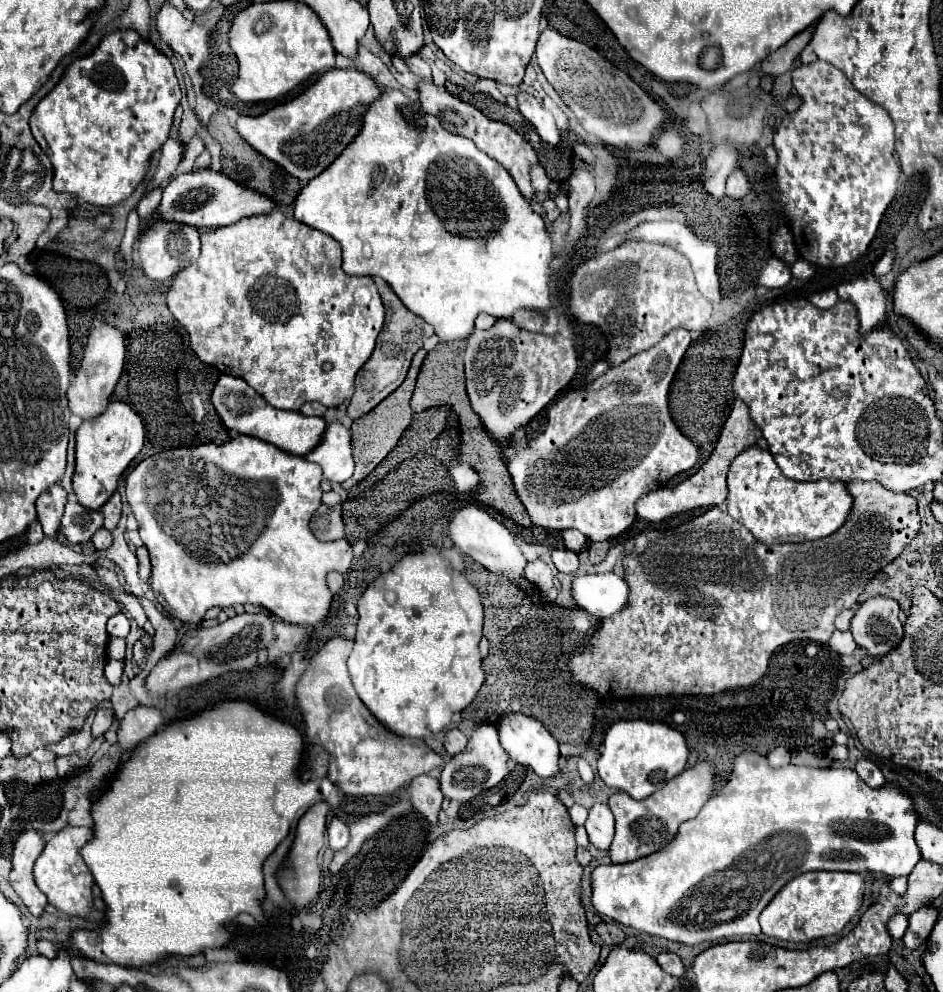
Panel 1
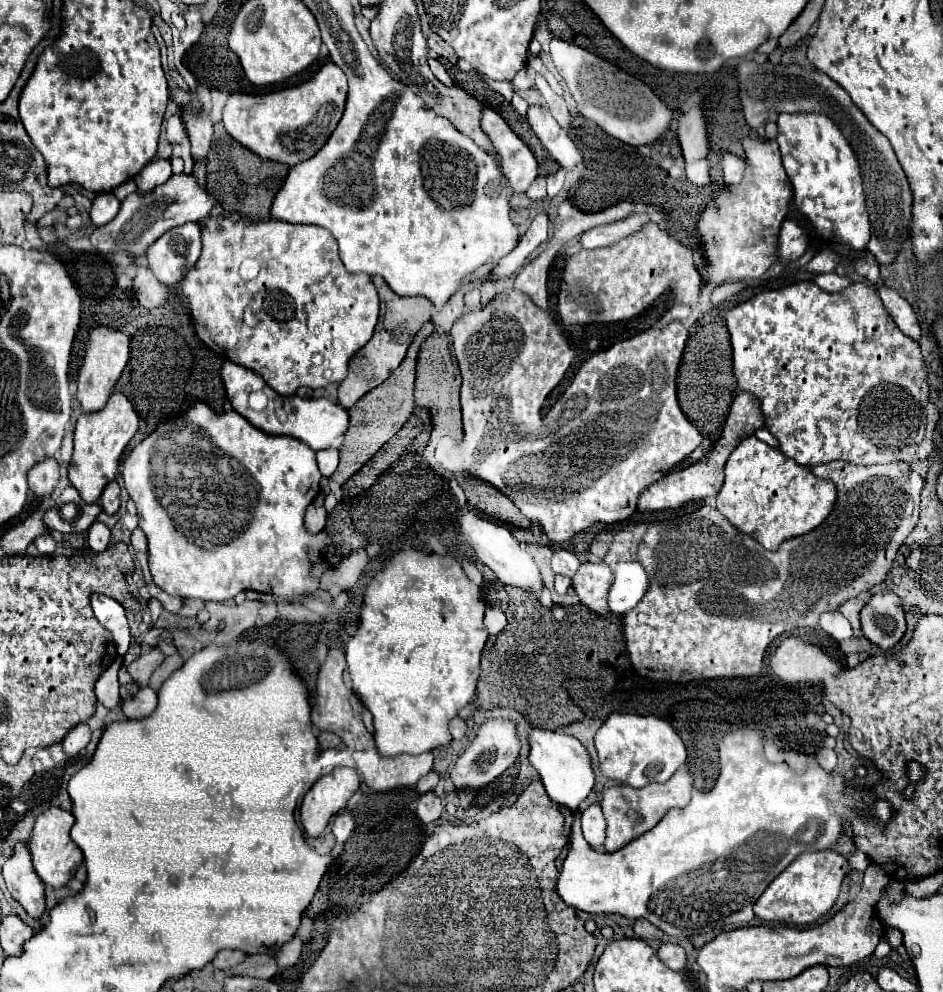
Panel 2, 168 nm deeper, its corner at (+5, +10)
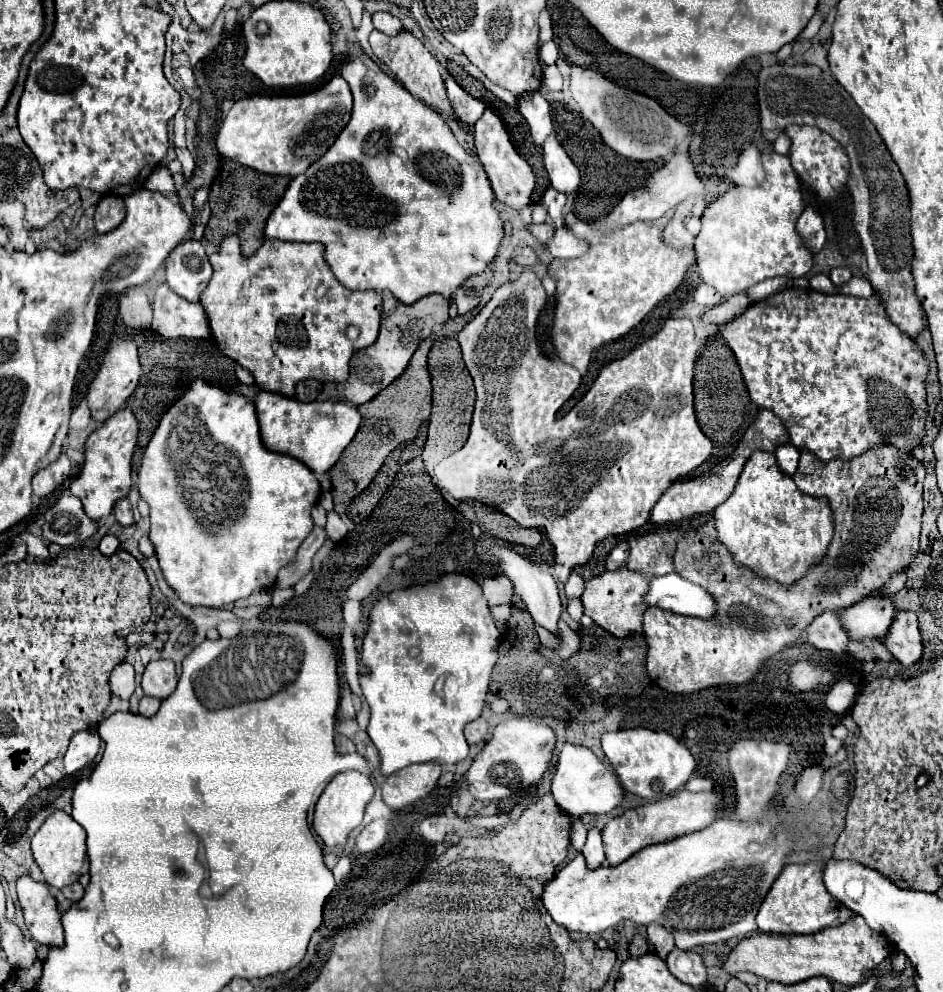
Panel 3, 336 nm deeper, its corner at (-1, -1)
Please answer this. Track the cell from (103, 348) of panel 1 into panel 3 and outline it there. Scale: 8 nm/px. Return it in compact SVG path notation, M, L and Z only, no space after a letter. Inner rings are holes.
M118 341L118 343L114 343L108 349L108 353L106 353L100 371L96 373L94 381L90 383L88 407L90 407L92 419L98 421L98 423L104 423L110 415L114 415L118 409L122 409L122 405L126 403L126 399L132 395L132 391L138 385L140 373L142 373L142 367L138 363L136 343L134 341Z

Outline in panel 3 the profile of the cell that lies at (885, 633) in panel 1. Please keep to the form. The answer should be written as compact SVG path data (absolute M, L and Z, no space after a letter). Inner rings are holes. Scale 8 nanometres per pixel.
M898 611L896 621L892 621L892 629L888 629L888 637L884 637L882 645L894 655L900 665L916 663L922 655L922 639L916 613Z

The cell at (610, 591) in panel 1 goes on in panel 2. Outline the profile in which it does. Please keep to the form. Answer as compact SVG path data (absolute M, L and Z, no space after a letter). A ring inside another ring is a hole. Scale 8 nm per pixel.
M620 562L614 568L614 586L610 588L610 610L614 614L626 614L648 592L650 578L640 562Z

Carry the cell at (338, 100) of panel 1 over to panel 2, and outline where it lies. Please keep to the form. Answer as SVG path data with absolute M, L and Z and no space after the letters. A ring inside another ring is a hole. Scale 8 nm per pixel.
M328 62L312 80L300 86L270 94L232 94L224 106L222 124L238 144L260 158L294 166L312 158L326 144L344 112L346 92L344 72Z

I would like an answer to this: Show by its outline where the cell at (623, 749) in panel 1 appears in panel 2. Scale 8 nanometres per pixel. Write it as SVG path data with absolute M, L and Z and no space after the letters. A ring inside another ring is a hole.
M610 714L594 736L600 756L602 772L628 784L632 788L644 788L650 782L666 782L686 762L688 752L676 730L662 718L638 716L638 714Z

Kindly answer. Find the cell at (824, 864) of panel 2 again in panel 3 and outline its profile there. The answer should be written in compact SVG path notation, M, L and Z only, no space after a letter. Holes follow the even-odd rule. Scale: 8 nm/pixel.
M810 861L800 865L788 865L768 891L760 905L756 923L762 933L778 935L810 935L834 925L840 903L824 887L824 861Z

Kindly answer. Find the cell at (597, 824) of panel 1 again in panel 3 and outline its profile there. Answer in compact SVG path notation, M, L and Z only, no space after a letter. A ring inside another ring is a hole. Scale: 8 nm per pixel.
M592 827L592 829L588 831L588 841L586 841L586 845L584 845L582 853L584 853L586 863L588 863L588 867L590 867L590 869L596 869L596 867L600 867L600 865L606 861L600 829Z

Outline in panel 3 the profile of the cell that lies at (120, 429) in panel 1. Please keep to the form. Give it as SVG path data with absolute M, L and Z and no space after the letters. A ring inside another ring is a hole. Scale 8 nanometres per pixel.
M130 409L116 411L108 421L90 433L84 449L84 465L80 475L72 481L70 491L84 505L90 519L98 521L112 513L118 499L126 497L132 487L132 455L138 441L138 421Z

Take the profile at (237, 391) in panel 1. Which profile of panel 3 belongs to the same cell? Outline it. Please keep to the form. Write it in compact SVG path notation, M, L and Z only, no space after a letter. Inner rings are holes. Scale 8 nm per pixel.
M258 391L254 399L260 435L266 449L304 461L314 473L326 473L342 455L342 449L354 439L360 427L360 413L350 403L312 401L302 403L278 393Z

